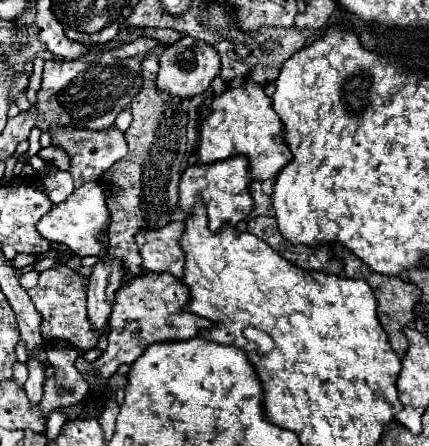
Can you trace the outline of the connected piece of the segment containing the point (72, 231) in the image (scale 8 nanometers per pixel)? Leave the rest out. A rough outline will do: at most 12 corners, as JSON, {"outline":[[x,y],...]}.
{"outline":[[85,182],[37,224],[77,256],[105,250],[109,210]]}

